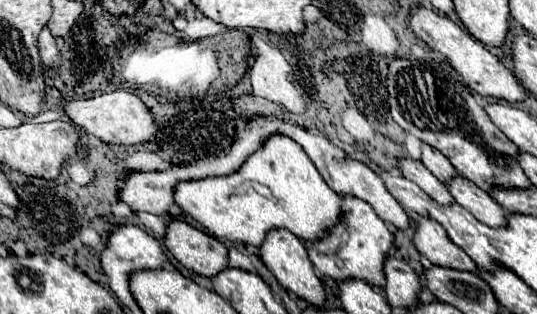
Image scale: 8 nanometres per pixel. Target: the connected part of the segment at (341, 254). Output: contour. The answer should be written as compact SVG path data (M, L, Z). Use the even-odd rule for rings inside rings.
M344 196L342 220L336 224L336 228L330 232L328 238L318 240L318 242L306 242L306 248L308 248L312 264L326 278L332 278L336 282L360 278L372 286L384 288L386 284L384 260L394 248L394 236L368 202L354 196ZM344 220L348 222L348 226L344 224Z

